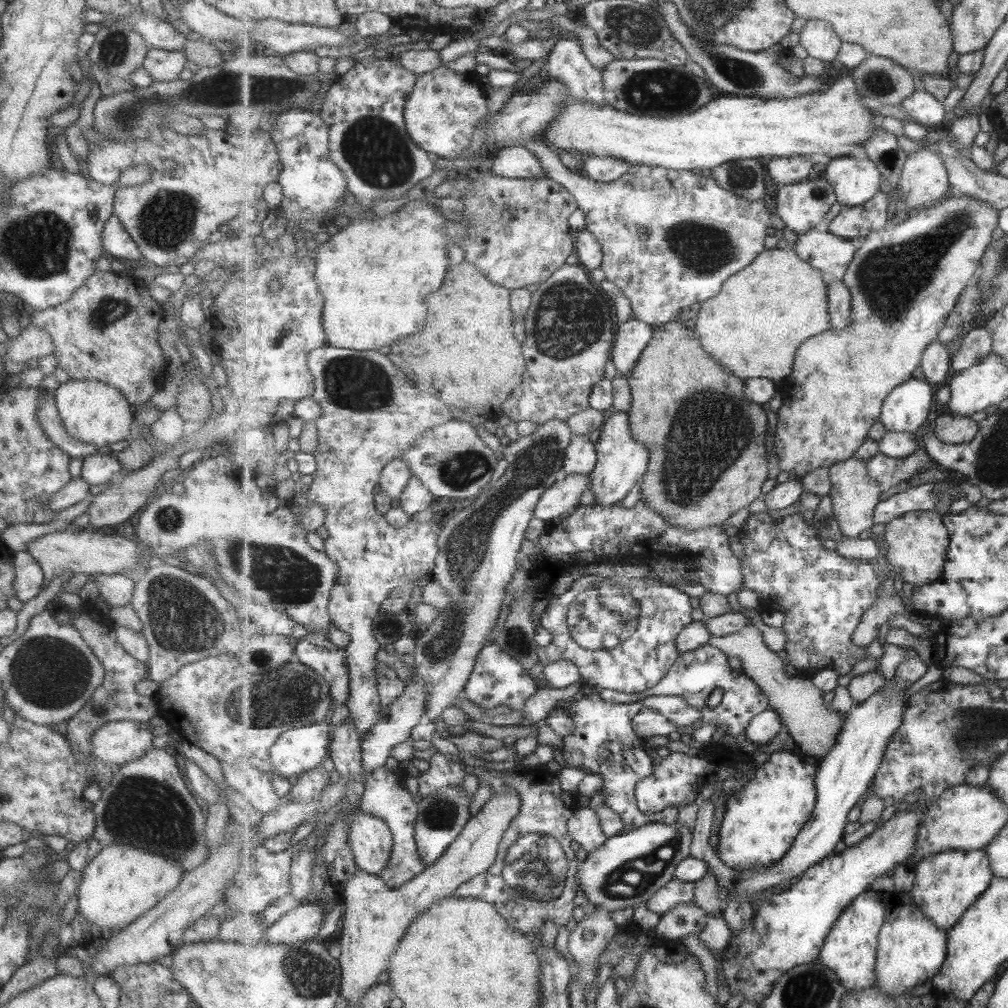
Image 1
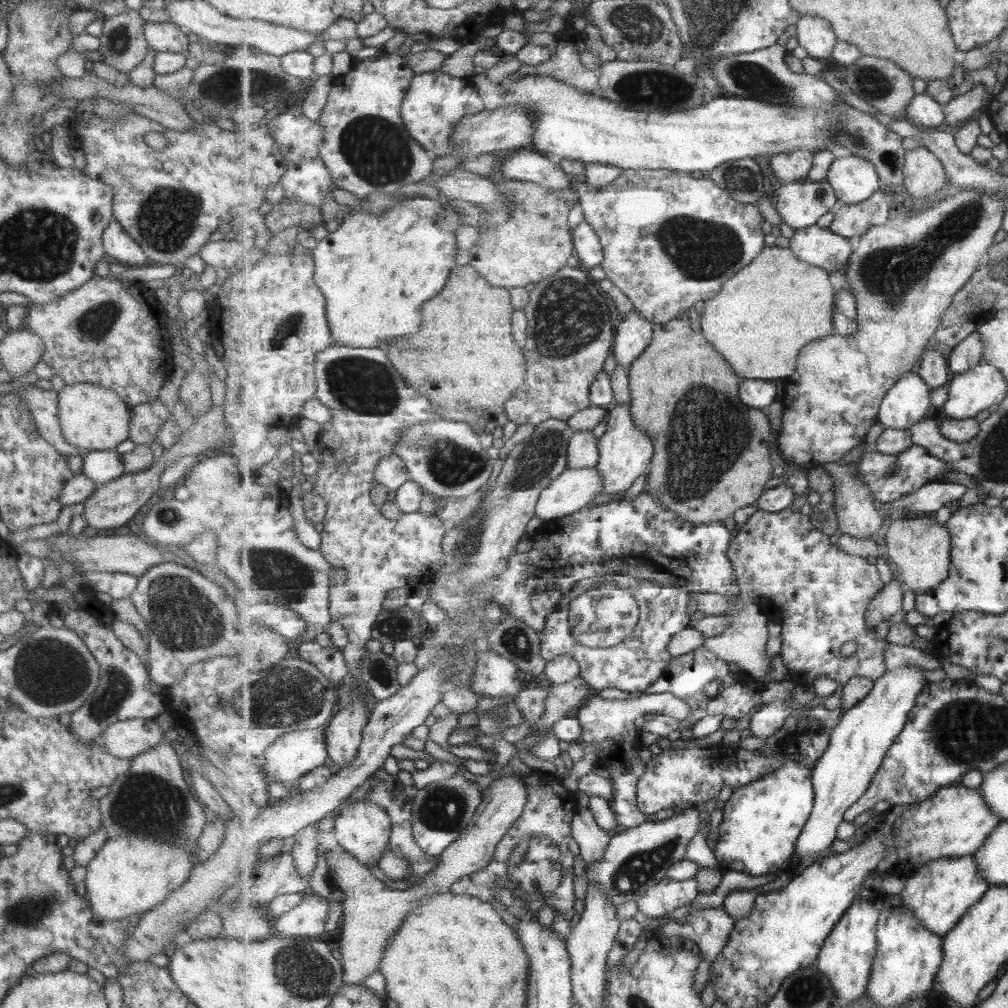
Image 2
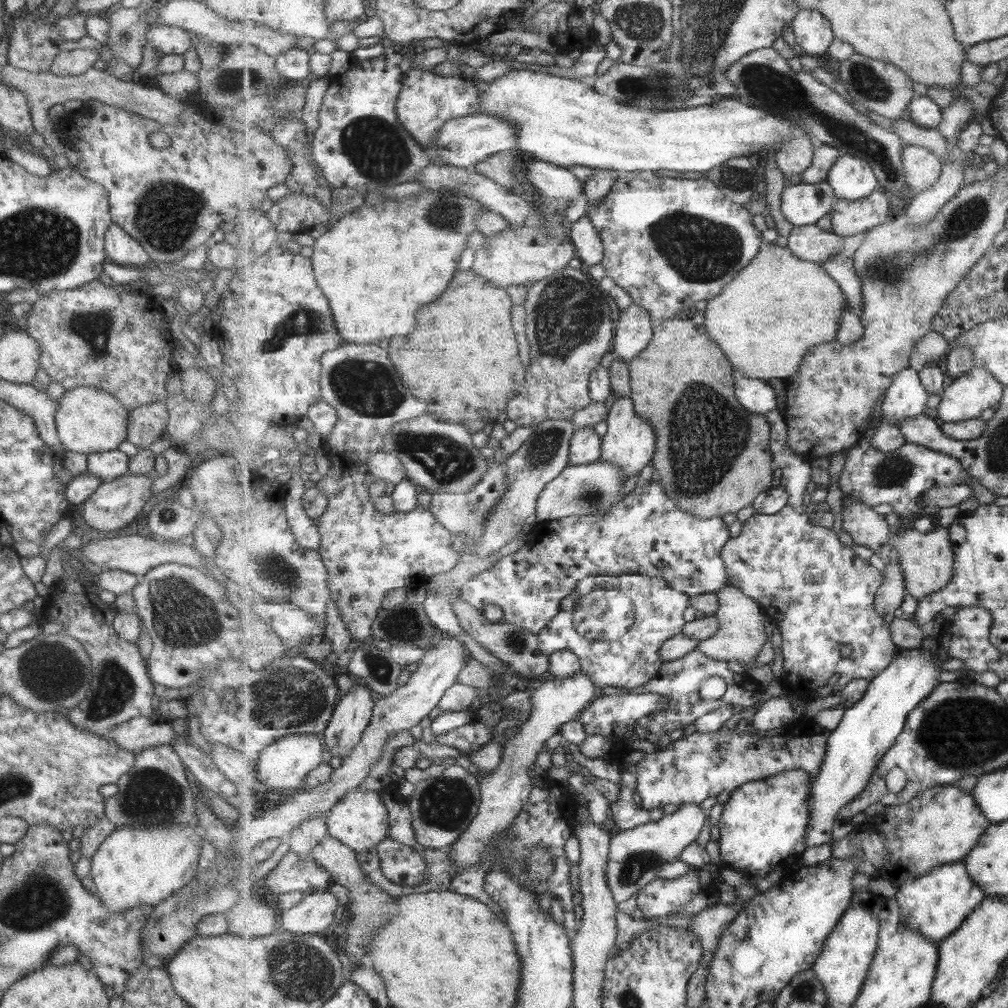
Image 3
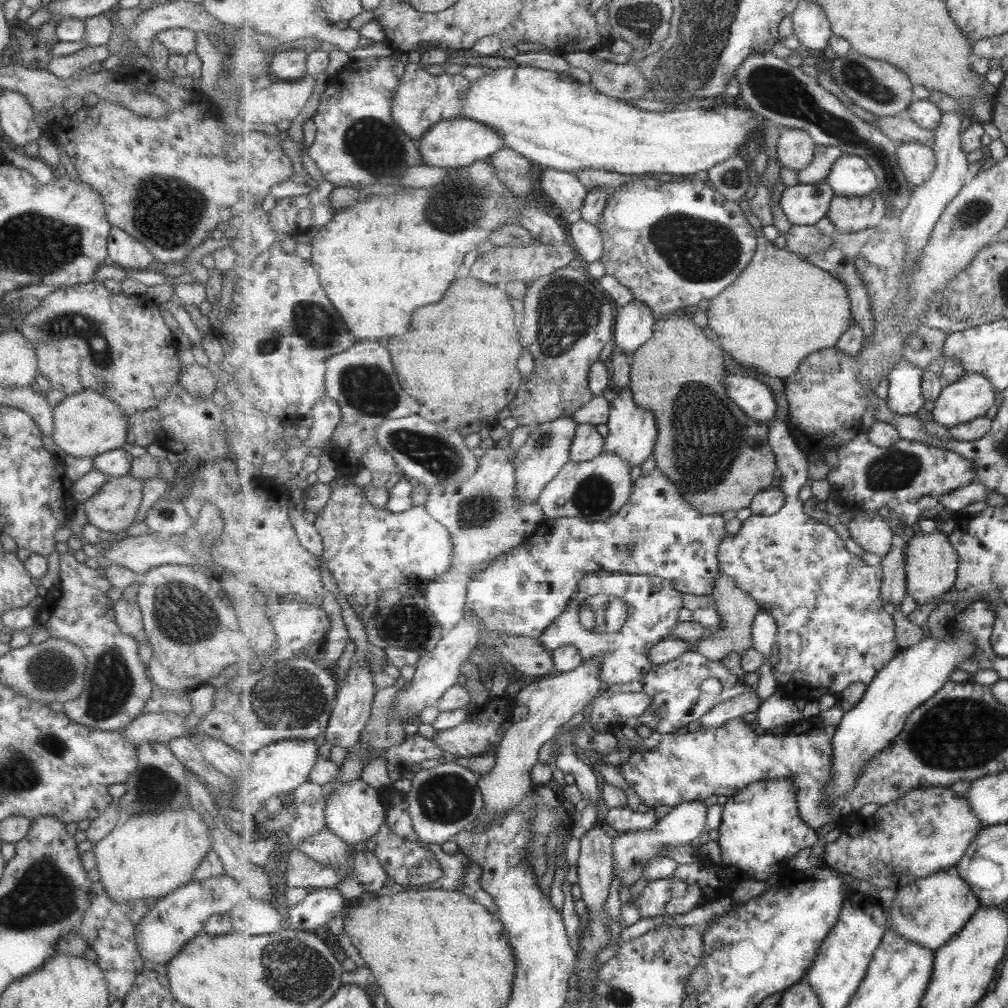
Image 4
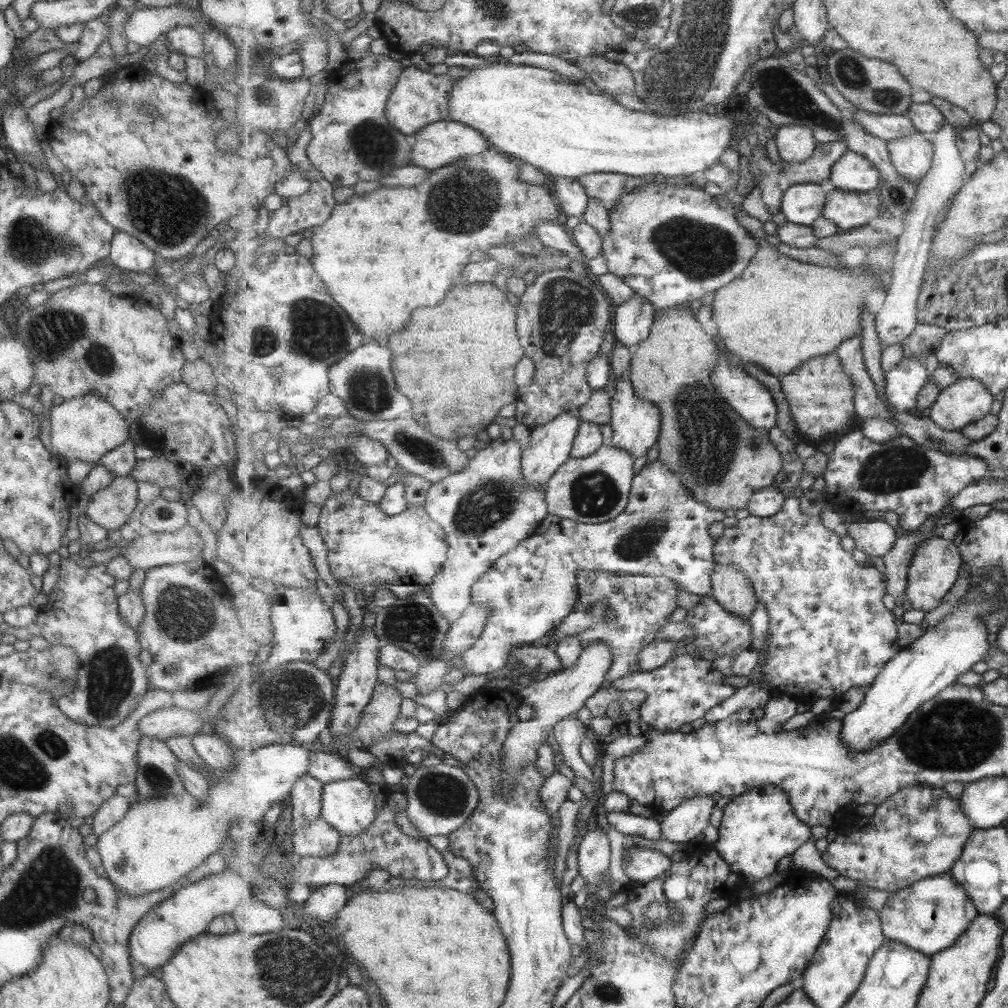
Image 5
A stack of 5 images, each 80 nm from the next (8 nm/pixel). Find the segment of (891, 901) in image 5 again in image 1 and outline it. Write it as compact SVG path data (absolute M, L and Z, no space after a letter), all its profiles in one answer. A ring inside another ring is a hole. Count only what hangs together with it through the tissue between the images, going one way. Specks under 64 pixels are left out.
M985 849L946 850L939 854L930 854L916 866L915 872L915 887L911 891L915 906L919 906L941 930L947 932L953 929L968 908L976 904L984 892L989 890L995 878L989 853Z

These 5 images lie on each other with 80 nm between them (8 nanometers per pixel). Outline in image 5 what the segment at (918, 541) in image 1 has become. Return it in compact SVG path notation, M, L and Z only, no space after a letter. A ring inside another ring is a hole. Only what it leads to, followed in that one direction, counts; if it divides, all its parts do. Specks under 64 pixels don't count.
M941 535L932 536L920 542L914 552L912 565L909 567L908 587L904 597L911 602L912 608L931 612L943 602L947 592L959 580L959 572L963 566L961 557L959 547L955 546L952 540L942 538Z

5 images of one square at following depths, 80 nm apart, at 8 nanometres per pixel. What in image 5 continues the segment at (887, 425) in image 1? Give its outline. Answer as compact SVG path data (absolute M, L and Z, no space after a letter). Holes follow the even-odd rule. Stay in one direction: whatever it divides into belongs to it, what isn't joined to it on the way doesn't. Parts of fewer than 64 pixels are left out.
M904 357L886 370L886 394L889 403L899 412L918 408L921 390L931 380L931 373L922 360Z

